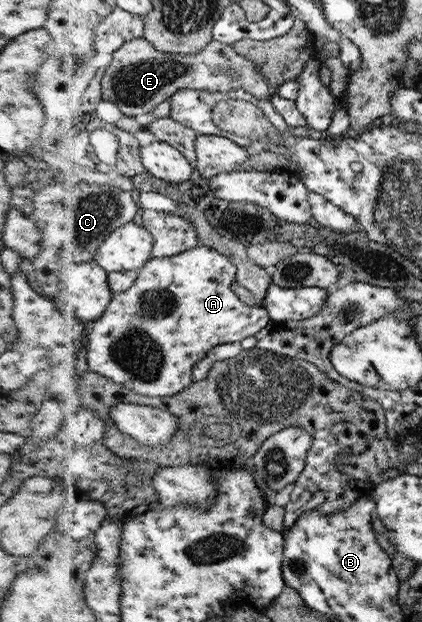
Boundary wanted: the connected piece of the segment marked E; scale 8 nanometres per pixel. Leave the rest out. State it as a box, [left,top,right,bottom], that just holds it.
[103,36,278,116]

